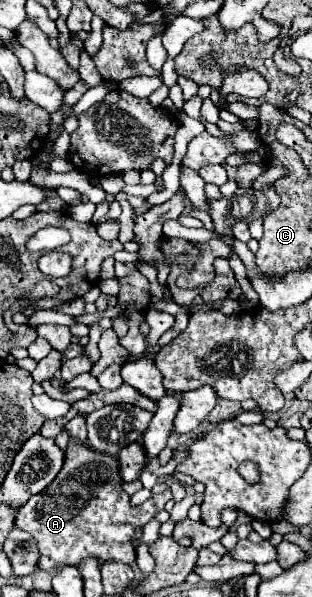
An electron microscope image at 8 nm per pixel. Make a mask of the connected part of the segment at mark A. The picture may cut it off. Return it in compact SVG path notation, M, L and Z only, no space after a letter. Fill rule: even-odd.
M76 438L68 440L68 450L64 456L64 466L54 478L54 482L42 492L34 494L16 516L16 528L30 532L38 546L40 546L40 568L42 570L54 570L62 566L80 566L86 558L96 558L98 562L118 560L124 564L136 562L136 528L142 528L148 524L160 510L164 510L164 504L170 500L170 492L154 494L150 500L146 500L140 506L130 504L130 496L122 490L122 478L120 478L120 462L116 456L98 452L90 448L86 442L78 442Z

